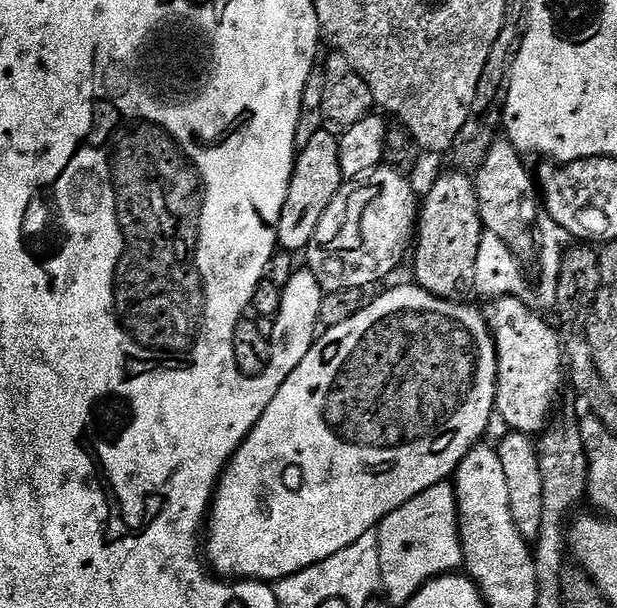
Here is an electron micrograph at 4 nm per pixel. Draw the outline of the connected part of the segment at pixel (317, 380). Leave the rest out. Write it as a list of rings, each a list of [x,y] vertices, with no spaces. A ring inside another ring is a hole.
[[[416,284],[409,285],[394,286],[391,290],[384,291],[379,298],[374,298],[371,302],[369,299],[363,305],[362,310],[356,312],[356,316],[352,316],[352,320],[344,320],[344,324],[336,324],[335,326],[323,329],[318,337],[314,339],[314,347],[308,352],[308,356],[304,356],[304,360],[300,360],[300,368],[296,368],[296,372],[292,372],[292,376],[282,379],[282,386],[276,392],[276,396],[270,400],[268,408],[260,416],[260,420],[255,422],[254,427],[248,431],[246,437],[241,439],[238,451],[230,455],[230,461],[225,463],[221,478],[217,479],[214,497],[208,506],[208,521],[204,527],[204,558],[208,563],[209,569],[215,575],[221,576],[226,580],[253,580],[267,584],[278,584],[281,583],[283,578],[293,574],[301,575],[303,573],[302,570],[312,569],[311,571],[313,571],[315,568],[321,567],[322,562],[328,560],[328,556],[336,556],[336,552],[348,548],[348,544],[356,544],[356,540],[360,540],[360,536],[364,536],[364,532],[375,529],[378,523],[383,518],[388,517],[393,510],[400,508],[408,500],[415,498],[420,492],[424,492],[436,484],[447,481],[453,475],[454,469],[460,464],[460,460],[464,460],[467,452],[483,441],[482,433],[489,428],[490,417],[493,419],[496,414],[494,397],[498,387],[498,357],[494,347],[494,338],[490,335],[490,326],[486,323],[486,315],[479,307],[477,310],[474,306],[466,306],[470,304],[467,304],[465,301],[449,302],[443,298],[432,296],[424,288],[420,288]]]

